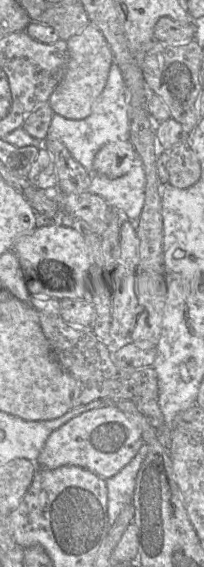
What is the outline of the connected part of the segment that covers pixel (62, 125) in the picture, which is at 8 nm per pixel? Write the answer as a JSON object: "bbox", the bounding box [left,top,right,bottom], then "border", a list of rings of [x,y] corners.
{"bbox":[48,63,129,172],"border":[[[114,63],[110,67],[103,91],[92,105],[90,115],[84,119],[73,120],[54,114],[48,130],[48,136],[60,141],[88,172],[93,172],[95,155],[102,146],[111,142],[128,141],[129,134],[125,84],[120,68]]]}

